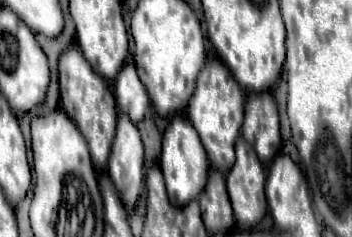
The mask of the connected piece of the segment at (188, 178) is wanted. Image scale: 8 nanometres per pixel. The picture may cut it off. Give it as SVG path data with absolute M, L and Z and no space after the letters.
M175 115L171 119L169 127L165 129L159 169L163 171L163 177L165 177L169 201L179 209L189 205L191 201L197 201L197 193L201 193L201 189L205 189L205 177L209 173L209 161L205 157L205 149L197 137L197 131L193 129L193 125L189 125L189 119L183 115Z

